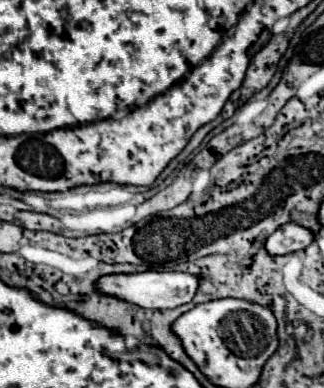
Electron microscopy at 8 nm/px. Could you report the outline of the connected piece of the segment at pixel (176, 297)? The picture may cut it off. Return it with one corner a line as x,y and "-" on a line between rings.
145,271
145,273
133,273
133,275
105,275
99,279
97,289
103,295
115,295
119,299
125,299
133,305
145,307
145,309
173,309
183,303
189,303
197,289
199,289
199,275
191,273
159,273
159,271

